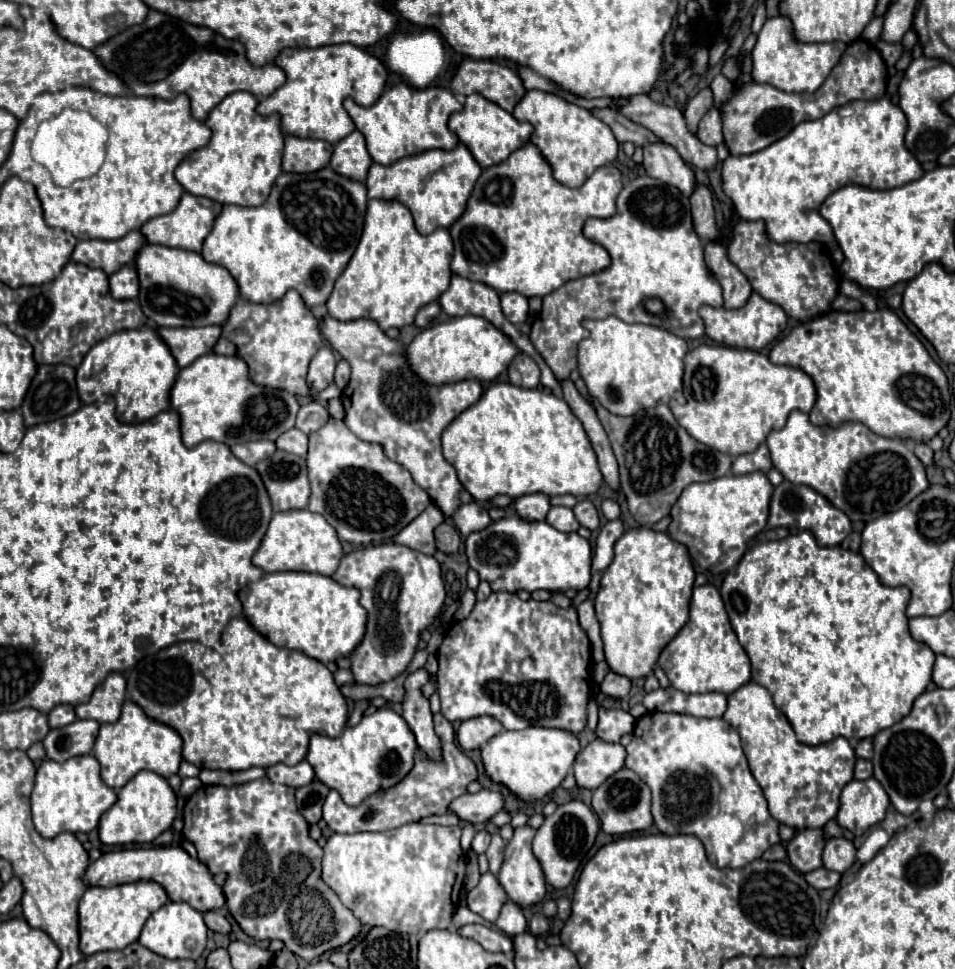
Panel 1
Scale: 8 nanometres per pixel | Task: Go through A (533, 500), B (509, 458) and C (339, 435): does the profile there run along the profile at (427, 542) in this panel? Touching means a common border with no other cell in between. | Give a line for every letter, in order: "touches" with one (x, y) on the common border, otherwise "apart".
A: apart
B: apart
C: touches (411, 521)

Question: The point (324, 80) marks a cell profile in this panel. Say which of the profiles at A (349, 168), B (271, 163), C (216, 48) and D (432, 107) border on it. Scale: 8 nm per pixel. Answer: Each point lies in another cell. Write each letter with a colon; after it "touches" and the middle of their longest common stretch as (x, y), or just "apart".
A: touches (344, 136)
B: touches (269, 115)
C: touches (282, 84)
D: touches (360, 105)

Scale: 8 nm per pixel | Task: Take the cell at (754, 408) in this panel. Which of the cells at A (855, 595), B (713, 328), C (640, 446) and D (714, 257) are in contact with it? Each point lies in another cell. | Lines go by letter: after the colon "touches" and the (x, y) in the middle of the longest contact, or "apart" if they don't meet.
A: apart
B: touches (735, 347)
C: touches (690, 434)
D: apart

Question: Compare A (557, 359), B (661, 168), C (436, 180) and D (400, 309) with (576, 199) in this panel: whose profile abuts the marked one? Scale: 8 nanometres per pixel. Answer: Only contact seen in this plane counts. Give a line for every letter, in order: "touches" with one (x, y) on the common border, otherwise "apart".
A: touches (595, 242)
B: apart
C: touches (467, 201)
D: touches (452, 252)

